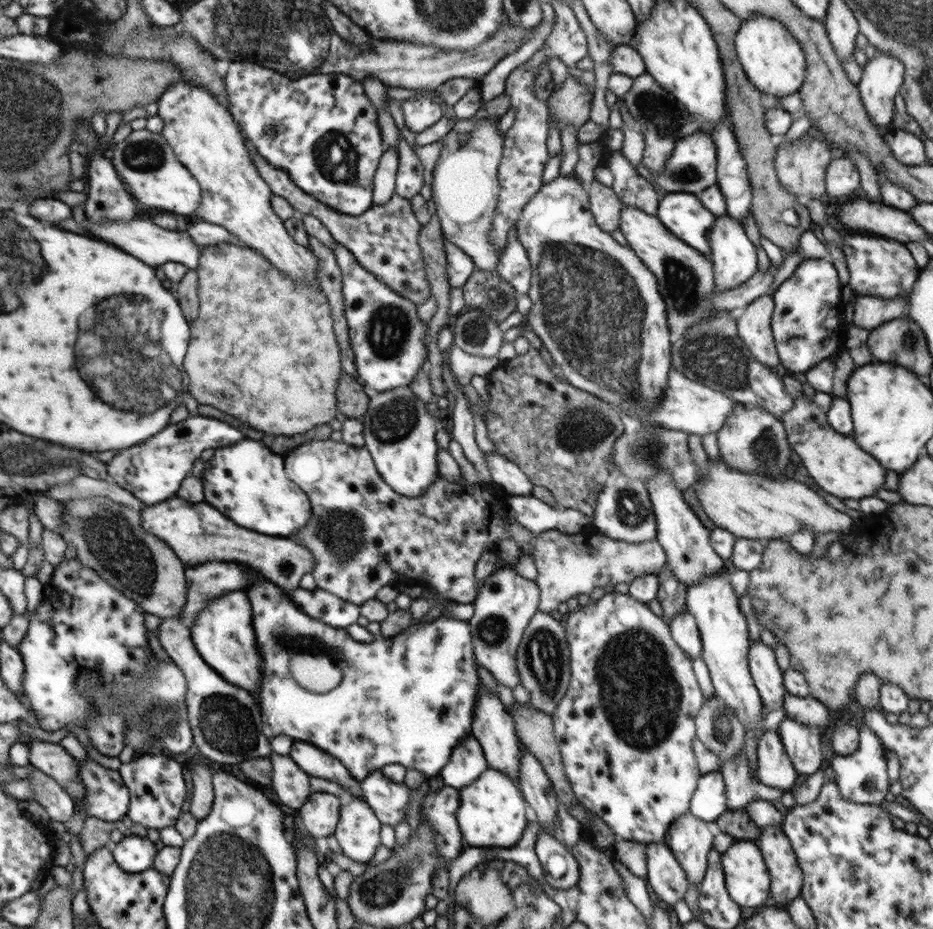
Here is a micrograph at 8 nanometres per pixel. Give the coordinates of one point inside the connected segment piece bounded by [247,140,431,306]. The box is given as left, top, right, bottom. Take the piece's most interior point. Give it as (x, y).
(385, 239)

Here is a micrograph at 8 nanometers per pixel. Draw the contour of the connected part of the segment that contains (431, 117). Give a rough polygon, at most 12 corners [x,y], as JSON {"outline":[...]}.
{"outline":[[420,93],[404,100],[412,136],[445,116],[438,102]]}

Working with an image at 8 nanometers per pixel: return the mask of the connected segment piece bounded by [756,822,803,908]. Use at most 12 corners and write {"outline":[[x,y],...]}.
{"outline":[[782,824],[756,840],[771,876],[771,904],[801,896],[803,872]]}

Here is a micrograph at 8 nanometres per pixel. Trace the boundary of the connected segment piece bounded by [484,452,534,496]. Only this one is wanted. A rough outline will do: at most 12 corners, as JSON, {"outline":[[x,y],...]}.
{"outline":[[498,452],[484,454],[494,485],[509,496],[532,495],[534,484]]}

